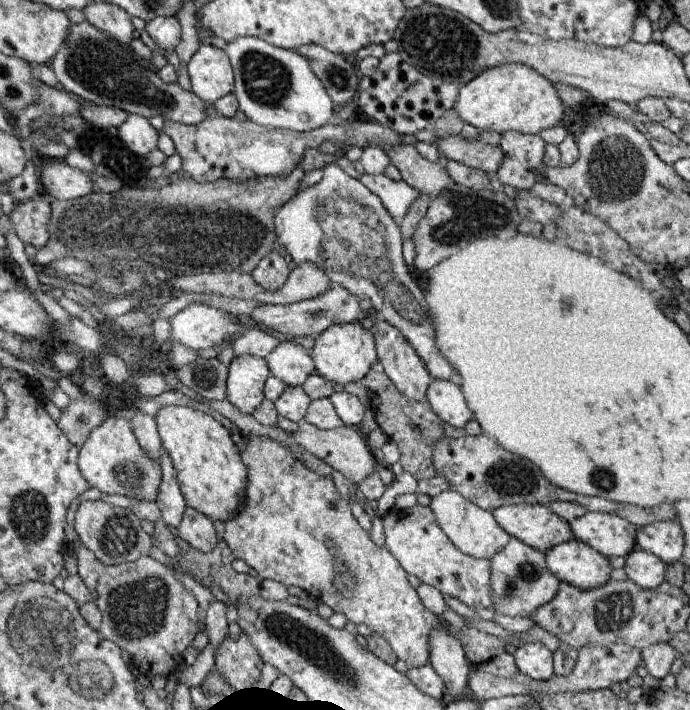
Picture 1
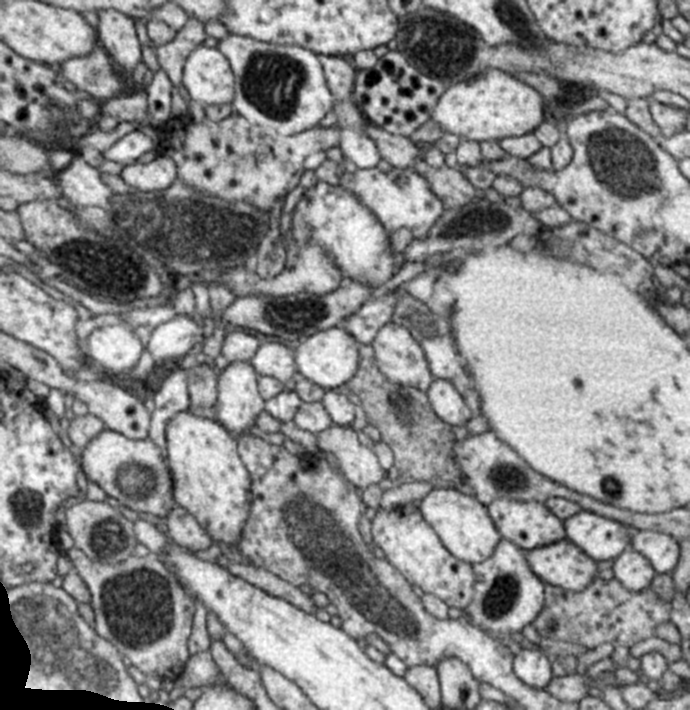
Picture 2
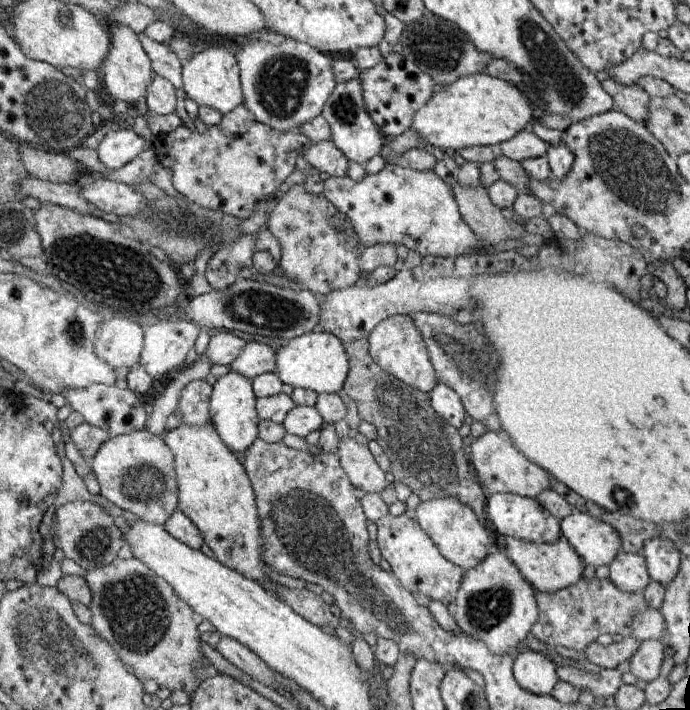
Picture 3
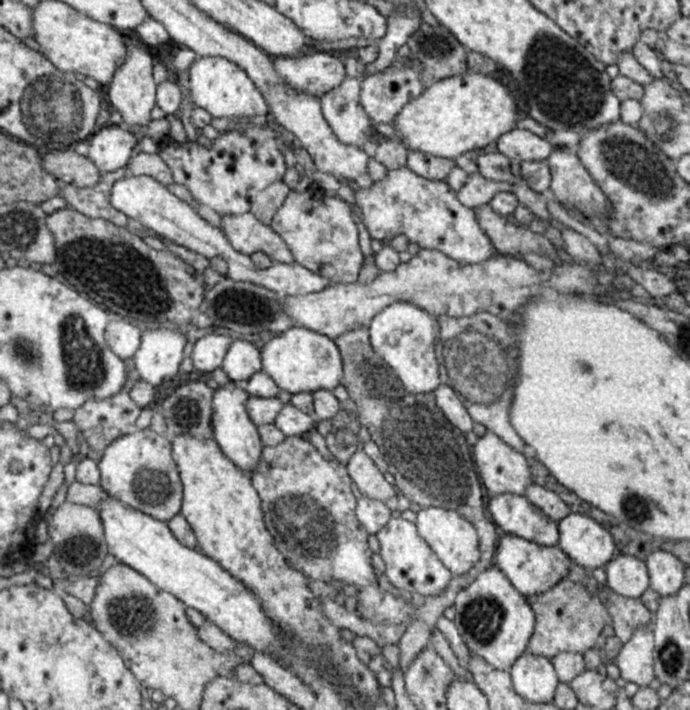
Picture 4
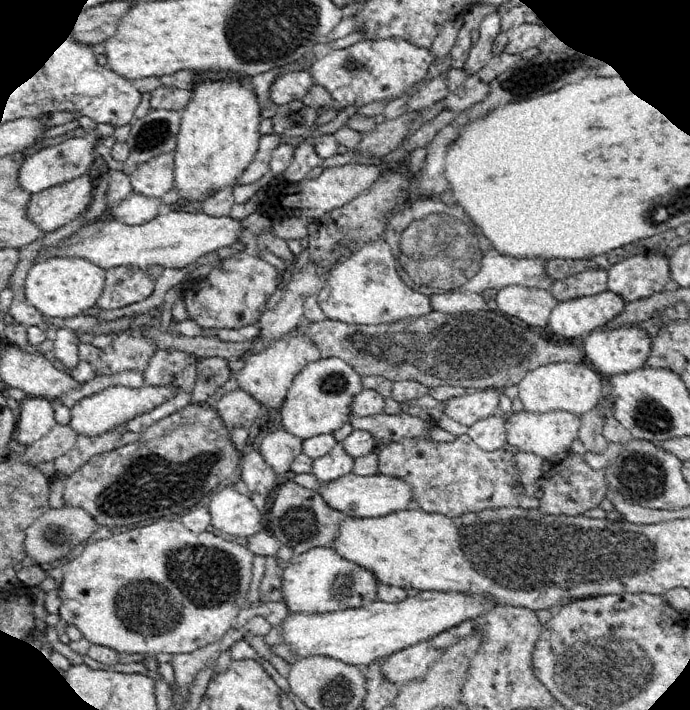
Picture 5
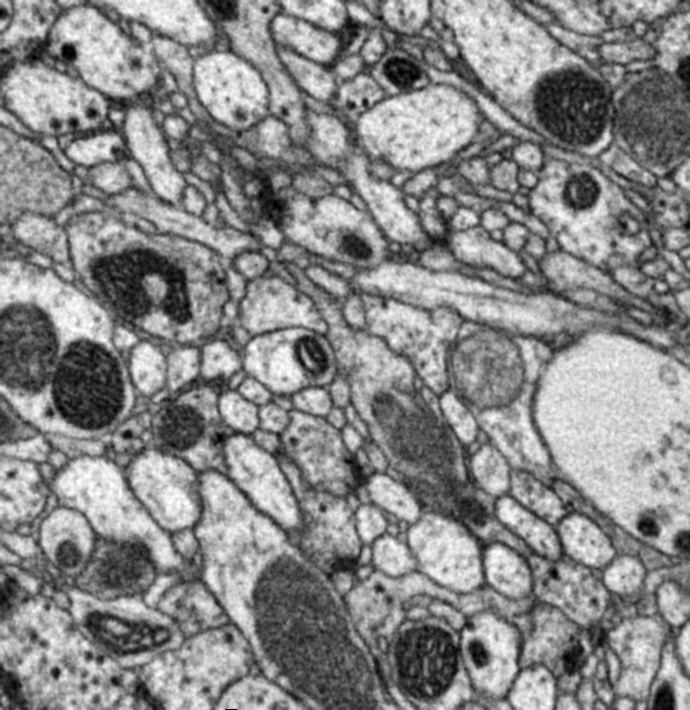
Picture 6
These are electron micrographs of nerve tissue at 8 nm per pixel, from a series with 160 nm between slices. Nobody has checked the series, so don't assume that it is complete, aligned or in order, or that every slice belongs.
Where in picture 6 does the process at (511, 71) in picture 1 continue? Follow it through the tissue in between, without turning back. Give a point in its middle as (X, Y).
(416, 131)

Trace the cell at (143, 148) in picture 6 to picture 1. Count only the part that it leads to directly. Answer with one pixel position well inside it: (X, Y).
(110, 19)

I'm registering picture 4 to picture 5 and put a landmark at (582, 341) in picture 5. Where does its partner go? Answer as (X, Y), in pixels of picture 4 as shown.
(500, 535)

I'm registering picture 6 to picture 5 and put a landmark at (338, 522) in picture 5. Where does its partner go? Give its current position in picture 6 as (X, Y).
(208, 450)

